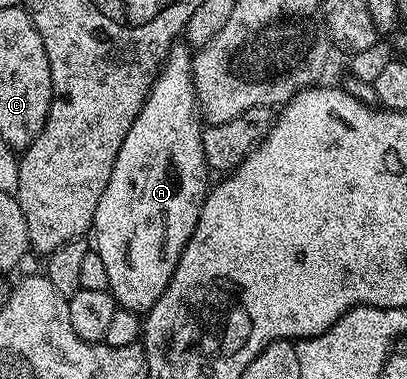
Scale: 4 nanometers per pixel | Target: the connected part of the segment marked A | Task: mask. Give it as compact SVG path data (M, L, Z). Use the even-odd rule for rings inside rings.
M176 44L167 51L167 60L156 76L141 112L137 112L137 120L133 120L129 136L125 136L125 144L121 144L121 152L117 152L113 176L109 176L109 184L105 184L101 200L97 200L93 248L101 256L109 275L107 289L122 309L132 310L140 316L146 315L153 304L161 300L165 288L169 288L169 280L173 280L181 252L197 228L203 201L207 199L209 167L203 151L205 126L191 75L192 61L192 51L186 45Z

